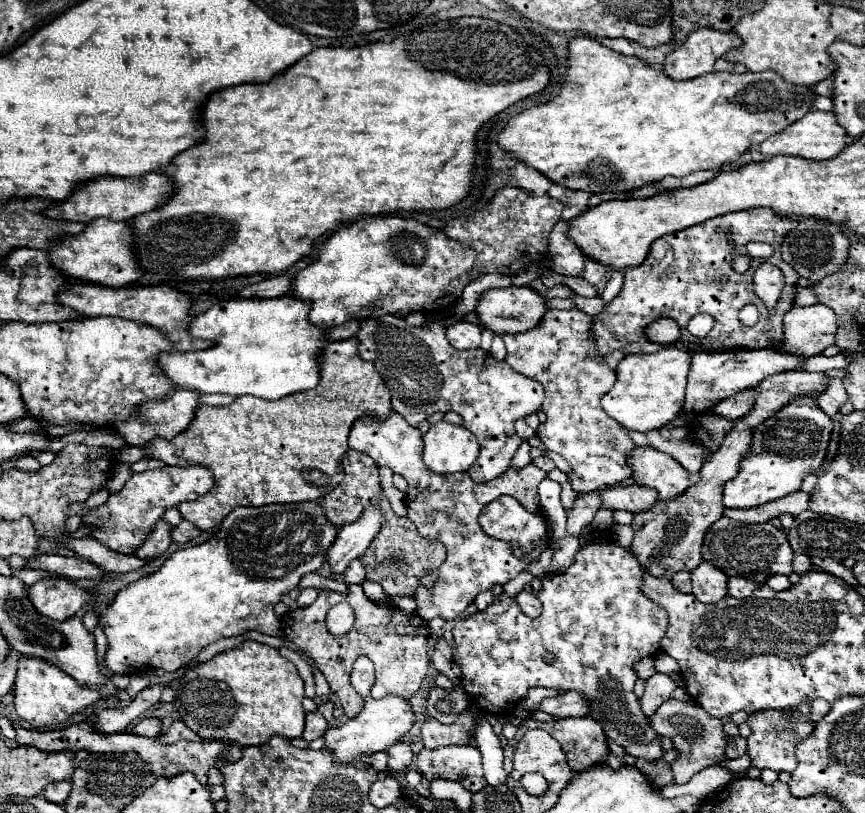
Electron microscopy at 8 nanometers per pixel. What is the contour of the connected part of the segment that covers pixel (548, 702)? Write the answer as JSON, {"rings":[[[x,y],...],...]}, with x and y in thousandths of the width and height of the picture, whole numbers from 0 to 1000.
{"rings":[[[653,851],[639,859],[630,859],[623,873],[642,881],[642,883],[660,883],[660,881],[679,881],[679,863],[667,851]]]}

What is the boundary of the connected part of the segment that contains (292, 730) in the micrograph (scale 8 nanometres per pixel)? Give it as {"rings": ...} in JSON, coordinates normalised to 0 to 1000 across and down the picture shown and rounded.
{"rings":[[[283,787],[276,797],[251,804],[246,812],[216,827],[202,844],[202,868],[209,886],[223,900],[242,910],[269,910],[276,918],[299,918],[313,905],[327,905],[334,910],[348,908],[353,893],[353,873],[348,868],[350,856],[350,836],[346,834],[341,817],[327,809],[320,797],[292,787]]]}

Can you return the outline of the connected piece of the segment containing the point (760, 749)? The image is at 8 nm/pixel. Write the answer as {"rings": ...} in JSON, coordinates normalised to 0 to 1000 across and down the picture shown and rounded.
{"rings":[[[928,861],[928,866],[921,866],[919,871],[905,871],[905,873],[882,873],[866,878],[864,891],[868,895],[868,903],[864,908],[864,925],[868,930],[868,942],[884,947],[891,945],[896,950],[917,950],[921,942],[919,932],[919,918],[940,898],[938,886],[938,863]]]}

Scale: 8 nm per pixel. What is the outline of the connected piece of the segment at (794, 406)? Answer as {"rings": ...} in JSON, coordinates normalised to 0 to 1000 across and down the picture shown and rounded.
{"rings":[[[924,487],[924,492],[908,497],[898,512],[891,512],[891,517],[877,522],[877,526],[868,534],[868,556],[859,561],[852,588],[836,598],[836,622],[873,625],[921,605],[928,588],[947,578],[961,531],[963,517],[945,499],[940,487]]]}

